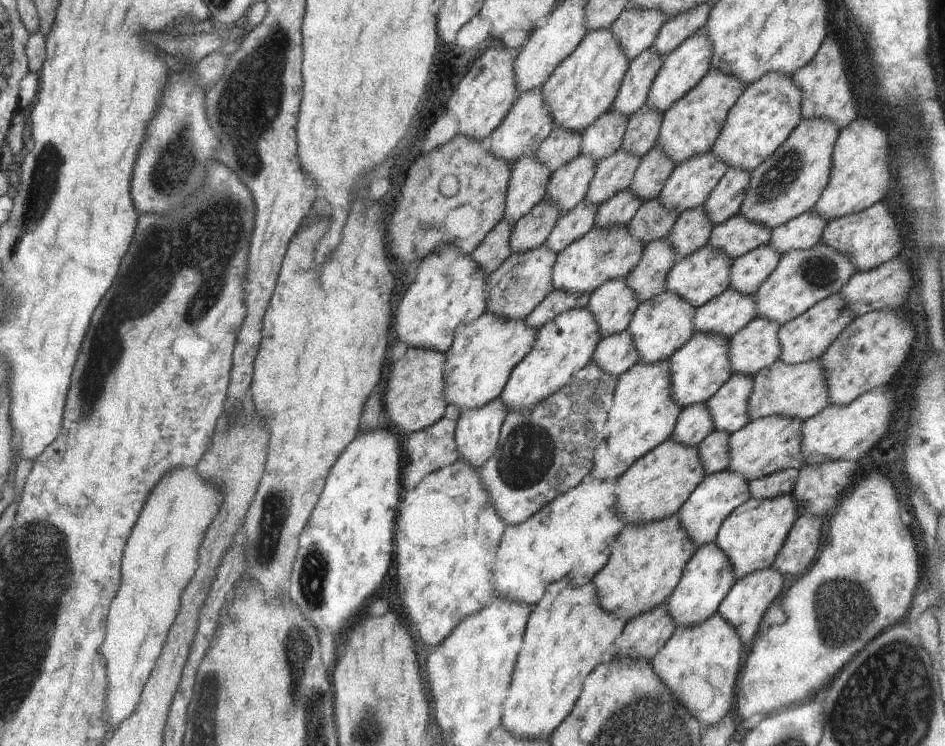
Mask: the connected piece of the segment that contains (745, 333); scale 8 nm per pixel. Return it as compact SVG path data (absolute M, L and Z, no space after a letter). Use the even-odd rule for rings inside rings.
M757 316L730 338L729 360L734 374L754 377L780 359L783 347L779 341L780 326L776 321Z

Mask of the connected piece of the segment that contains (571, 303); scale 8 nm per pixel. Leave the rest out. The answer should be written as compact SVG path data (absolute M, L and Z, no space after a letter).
M553 289L538 306L534 312L525 318L525 323L537 330L546 322L554 320L555 316L568 312L570 309L586 307L589 302L590 293L575 293L566 289Z

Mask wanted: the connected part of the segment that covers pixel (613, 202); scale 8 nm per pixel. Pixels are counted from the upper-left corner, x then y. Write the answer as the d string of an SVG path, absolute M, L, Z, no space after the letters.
M630 188L621 190L616 196L599 204L595 220L596 228L628 226L642 203L643 200Z

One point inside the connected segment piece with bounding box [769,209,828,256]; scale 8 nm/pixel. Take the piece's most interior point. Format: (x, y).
(803, 232)

